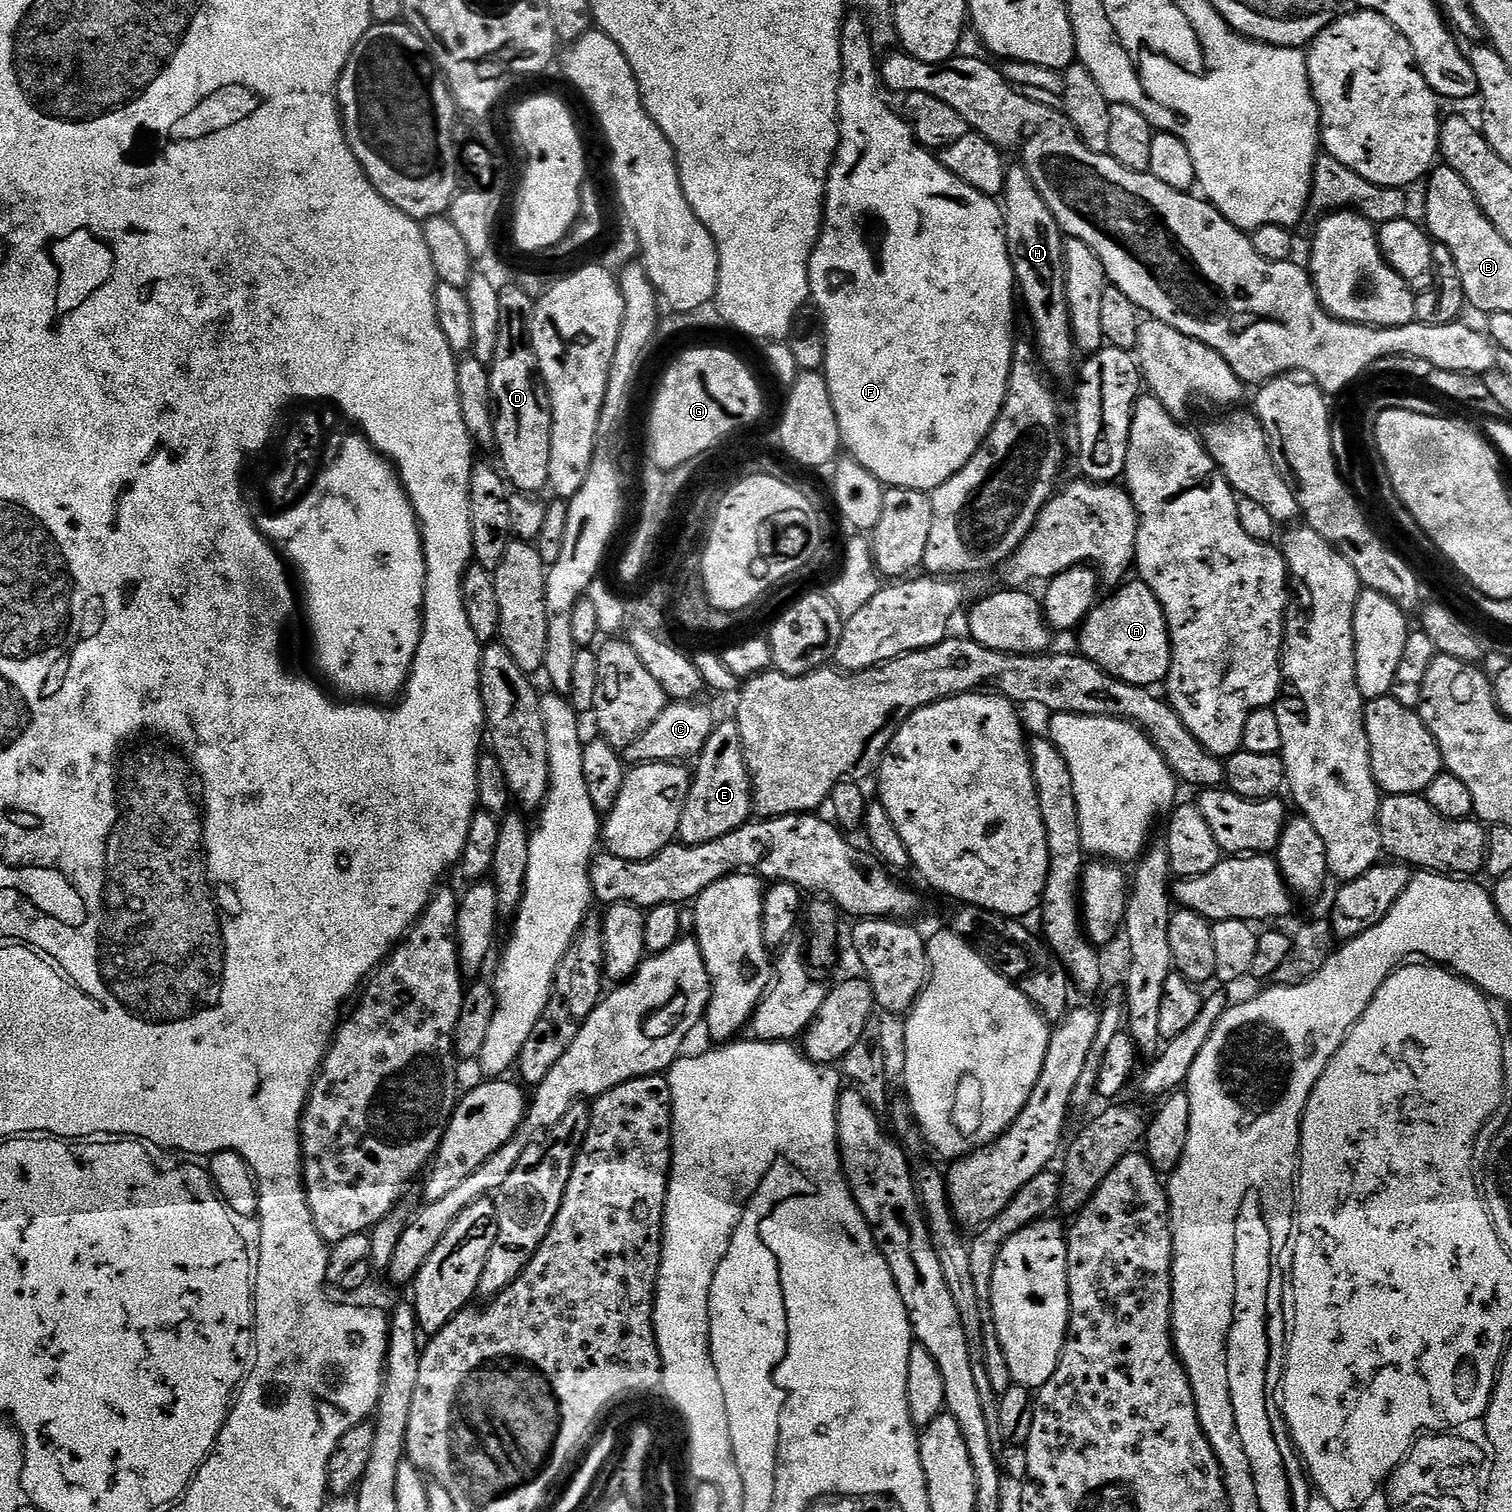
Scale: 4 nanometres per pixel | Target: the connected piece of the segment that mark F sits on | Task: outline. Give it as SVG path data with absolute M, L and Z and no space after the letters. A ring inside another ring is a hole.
M849 15L847 19L845 19L844 29L840 35L840 53L842 54L842 62L844 63L844 69L840 75L840 85L838 86L840 145L836 151L836 160L833 162L832 169L828 175L828 189L824 195L824 226L820 233L820 239L816 242L816 249L813 250L812 257L808 263L810 300L813 305L816 303L816 305L814 305L815 311L822 317L824 341L826 342L826 358L824 359L822 375L824 381L828 383L830 402L834 406L834 414L838 418L838 430L840 431L840 442L843 451L847 453L851 459L857 460L862 466L866 466L866 470L870 470L870 474L874 474L874 478L878 478L880 483L888 488L909 488L910 490L931 493L933 488L942 486L954 474L958 474L958 470L962 470L962 466L966 466L966 462L970 462L970 458L976 452L980 451L982 442L988 437L990 430L996 425L996 420L1000 416L1004 400L1008 396L1008 379L1010 378L1010 370L1012 369L1012 349L1014 347L1014 339L1012 340L1012 323L1016 320L1016 304L1018 308L1018 285L1016 283L1016 275L1012 269L1012 259L1008 253L1006 234L1004 233L1004 210L993 197L982 194L978 190L974 190L974 186L962 182L954 175L954 173L950 170L946 170L944 165L940 163L939 159L937 159L929 149L924 148L916 141L916 137L912 134L912 128L907 120L904 119L903 115L901 115L897 109L895 112L895 110L892 109L882 97L880 97L880 92L882 93L882 81L880 79L880 70L878 67L878 50L872 45L872 39L868 37L868 26L863 15Z

